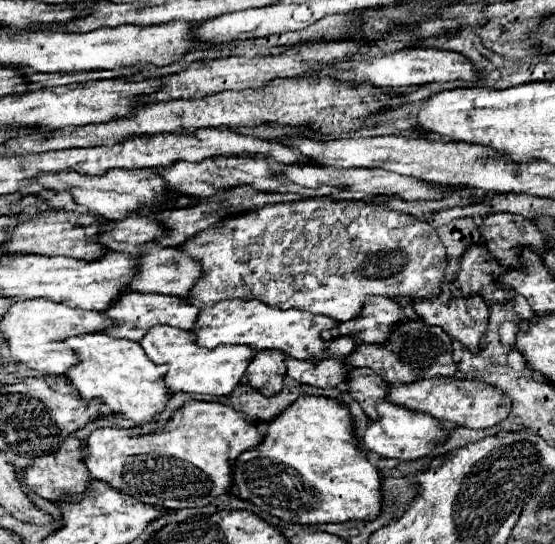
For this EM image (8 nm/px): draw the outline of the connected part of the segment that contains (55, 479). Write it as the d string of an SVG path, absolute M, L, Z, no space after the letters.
M73 438L73 442L67 440L57 452L33 458L33 464L23 470L25 486L31 492L35 492L35 494L39 494L41 498L47 498L47 500L57 500L61 494L79 494L79 492L83 492L83 488L87 486L87 480L91 480L91 476L85 470L85 464L81 460L81 452L83 452L81 440Z

